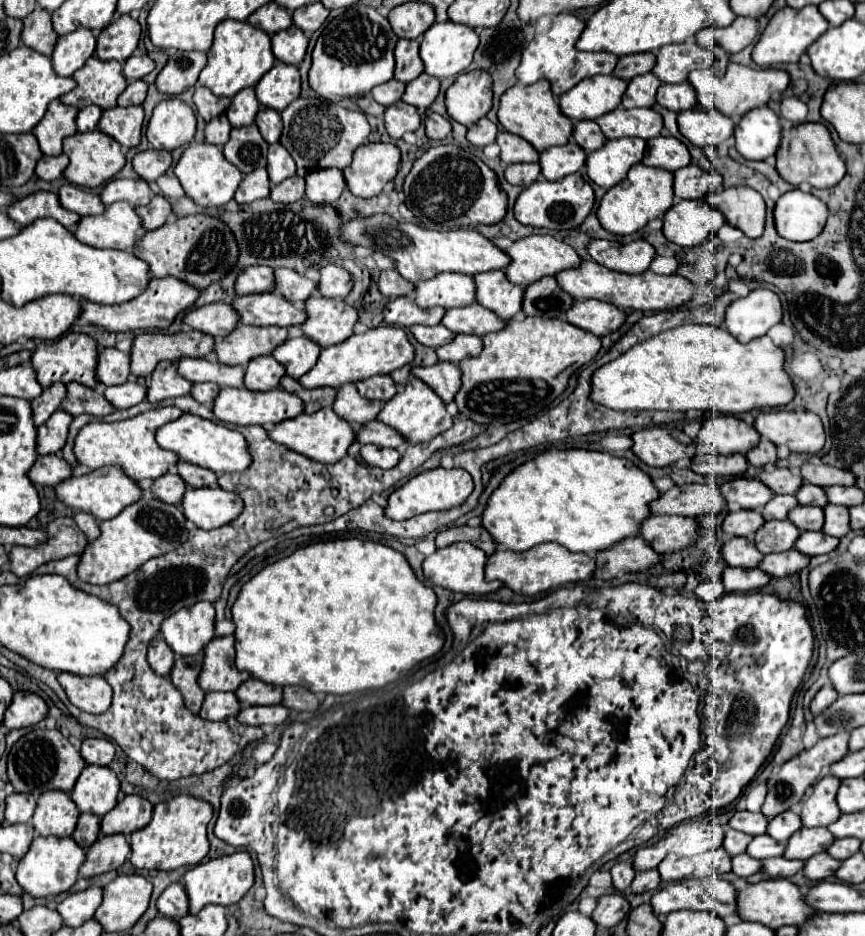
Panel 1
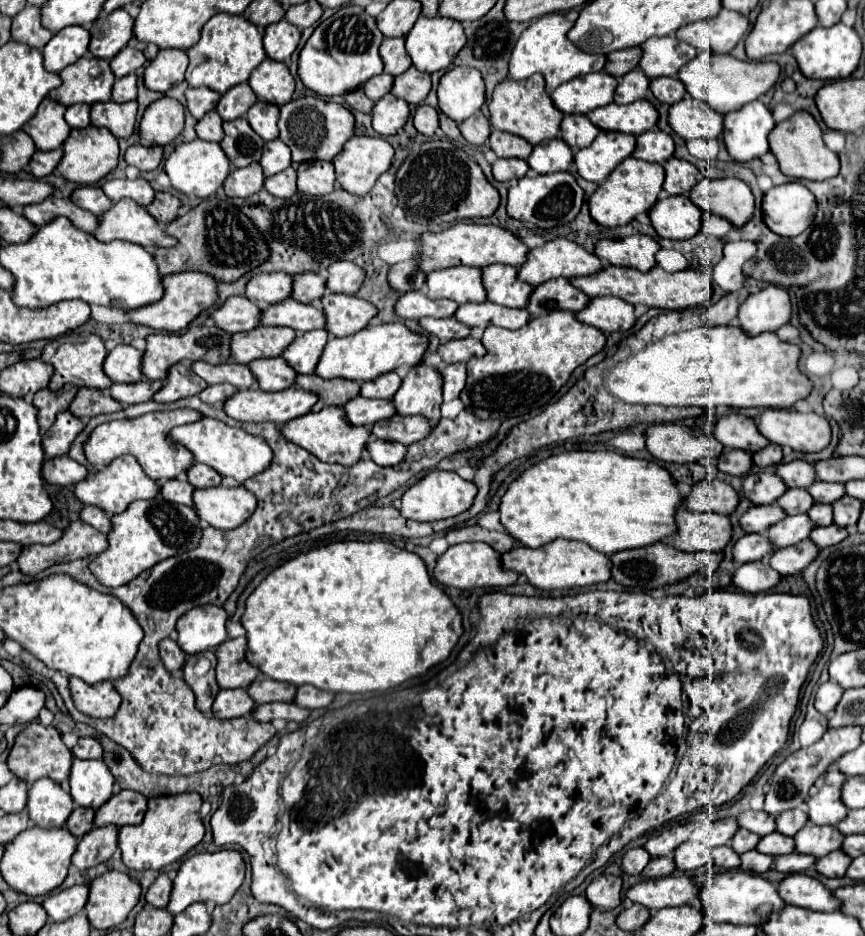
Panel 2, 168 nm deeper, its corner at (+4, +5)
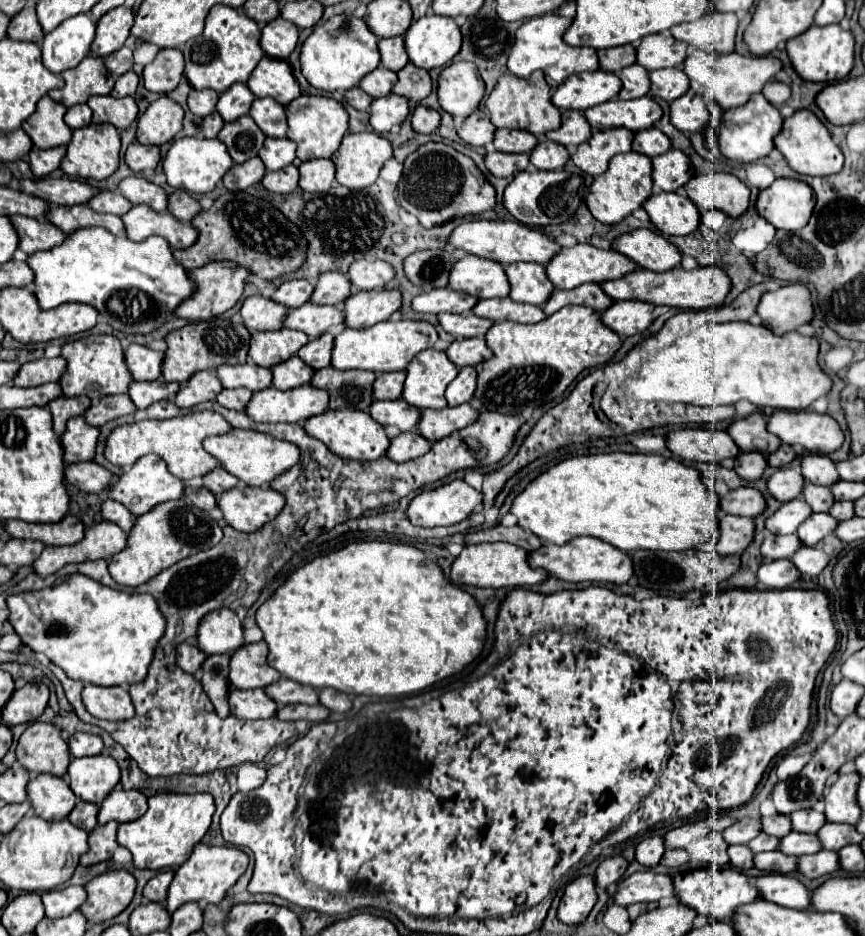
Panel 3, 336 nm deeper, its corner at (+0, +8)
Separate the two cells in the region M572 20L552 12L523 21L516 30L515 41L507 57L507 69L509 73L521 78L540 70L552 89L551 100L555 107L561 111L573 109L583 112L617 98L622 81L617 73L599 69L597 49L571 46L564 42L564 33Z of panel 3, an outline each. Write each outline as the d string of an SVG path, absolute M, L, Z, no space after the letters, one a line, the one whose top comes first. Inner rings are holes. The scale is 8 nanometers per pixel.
M552 12L523 21L516 30L515 41L507 57L508 72L516 77L526 78L534 71L540 70L549 87L555 89L572 75L596 71L599 68L597 49L571 46L563 40L564 33L569 29L572 20L573 18L562 17Z
M598 68L568 77L558 88L552 89L551 100L561 111L573 109L583 112L617 98L620 89L622 81L617 73Z

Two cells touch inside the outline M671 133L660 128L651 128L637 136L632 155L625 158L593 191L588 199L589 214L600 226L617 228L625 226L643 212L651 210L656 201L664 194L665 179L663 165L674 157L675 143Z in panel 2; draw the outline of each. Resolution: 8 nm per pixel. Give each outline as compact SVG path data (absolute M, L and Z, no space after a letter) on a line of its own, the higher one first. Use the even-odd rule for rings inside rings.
M651 128L637 136L637 142L632 157L645 162L664 165L674 157L675 143L671 133L660 128Z
M630 156L625 158L593 191L588 199L589 214L600 226L617 228L625 226L643 212L651 210L664 194L665 173L660 164L645 162Z

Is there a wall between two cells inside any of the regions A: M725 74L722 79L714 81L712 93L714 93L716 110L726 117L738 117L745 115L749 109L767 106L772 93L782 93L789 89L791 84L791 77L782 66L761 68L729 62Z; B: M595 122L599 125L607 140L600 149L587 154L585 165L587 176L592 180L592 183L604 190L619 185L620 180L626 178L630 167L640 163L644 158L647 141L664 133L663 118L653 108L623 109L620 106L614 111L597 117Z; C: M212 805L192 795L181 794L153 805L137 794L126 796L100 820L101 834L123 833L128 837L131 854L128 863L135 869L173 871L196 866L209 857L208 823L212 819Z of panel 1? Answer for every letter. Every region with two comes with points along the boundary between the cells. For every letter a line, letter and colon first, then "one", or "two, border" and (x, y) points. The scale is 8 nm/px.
A: one
B: two, border (607, 140), (621, 136), (640, 136), (646, 142)
C: two, border (153, 805), (152, 816), (149, 822), (127, 836)

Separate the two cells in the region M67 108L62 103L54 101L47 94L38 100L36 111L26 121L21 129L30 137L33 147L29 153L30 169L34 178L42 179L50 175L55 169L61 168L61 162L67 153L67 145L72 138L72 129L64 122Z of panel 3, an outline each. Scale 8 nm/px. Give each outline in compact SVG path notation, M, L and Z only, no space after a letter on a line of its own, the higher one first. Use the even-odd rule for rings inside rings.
M46 94L38 100L35 113L23 121L21 129L38 149L67 146L73 131L64 122L66 111L65 105Z
M33 146L29 153L28 162L34 178L45 178L55 169L61 168L61 162L66 153L67 146L52 147L52 149L45 150Z

